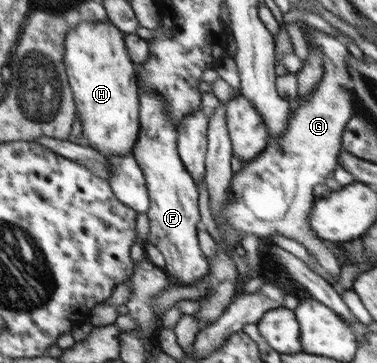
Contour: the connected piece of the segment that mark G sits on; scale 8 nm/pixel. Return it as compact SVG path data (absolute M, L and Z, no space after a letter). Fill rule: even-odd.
M303 26L306 37L313 44L319 46L323 52L324 76L319 82L318 89L309 92L305 100L299 100L299 106L293 111L293 117L289 118L289 128L281 136L269 137L268 145L257 157L243 162L241 170L232 174L231 188L229 188L229 198L226 202L225 221L231 225L233 231L237 231L237 241L245 235L255 235L259 239L269 239L273 235L281 235L287 239L295 239L305 246L305 249L315 255L320 266L323 266L329 274L340 279L341 267L337 263L337 258L331 251L331 242L319 238L315 230L311 228L309 215L313 210L313 185L323 184L330 174L338 168L339 152L343 149L343 133L347 129L348 122L351 121L355 113L355 91L352 87L352 79L346 67L346 58L350 55L345 43L337 38L318 30Z

